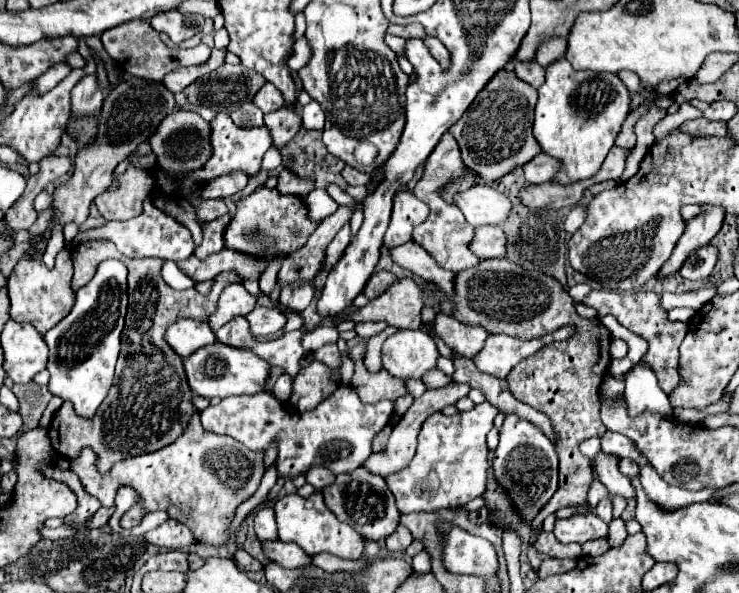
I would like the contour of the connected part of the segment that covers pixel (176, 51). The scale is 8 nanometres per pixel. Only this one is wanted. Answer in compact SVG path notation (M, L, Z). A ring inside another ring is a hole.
M133 20L133 22L125 22L119 24L115 28L109 28L101 34L103 46L109 52L109 56L131 76L137 78L145 78L145 80L161 80L165 74L181 68L181 66L197 66L203 64L211 50L205 44L193 46L193 48L169 48L161 42L159 32L151 28L149 22L143 20Z

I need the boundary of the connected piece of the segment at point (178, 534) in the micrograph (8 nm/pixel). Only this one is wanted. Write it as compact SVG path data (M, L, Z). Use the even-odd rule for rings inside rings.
M169 520L161 524L157 530L147 532L145 542L159 548L169 548L169 550L181 550L195 544L189 528L183 528L183 524L177 524L175 520Z

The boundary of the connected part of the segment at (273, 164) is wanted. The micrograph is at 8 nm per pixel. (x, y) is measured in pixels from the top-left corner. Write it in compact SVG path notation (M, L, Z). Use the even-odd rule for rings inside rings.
M271 147L263 156L262 168L265 169L266 171L271 171L281 164L282 157L279 154L279 151L276 148Z

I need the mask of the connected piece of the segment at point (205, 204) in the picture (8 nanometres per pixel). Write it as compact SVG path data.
M221 198L219 200L203 200L201 206L195 208L195 212L197 212L197 218L207 222L207 220L215 220L219 216L225 216L227 206L225 206L225 202Z

